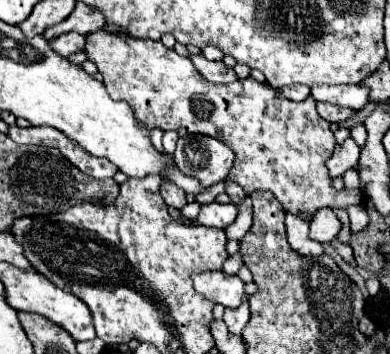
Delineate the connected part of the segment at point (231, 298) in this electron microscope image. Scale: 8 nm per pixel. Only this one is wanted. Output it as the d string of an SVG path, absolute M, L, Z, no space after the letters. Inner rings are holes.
M207 271L193 275L191 279L197 293L205 295L215 303L221 303L223 307L239 307L245 297L243 281L237 275L227 275L223 271Z

